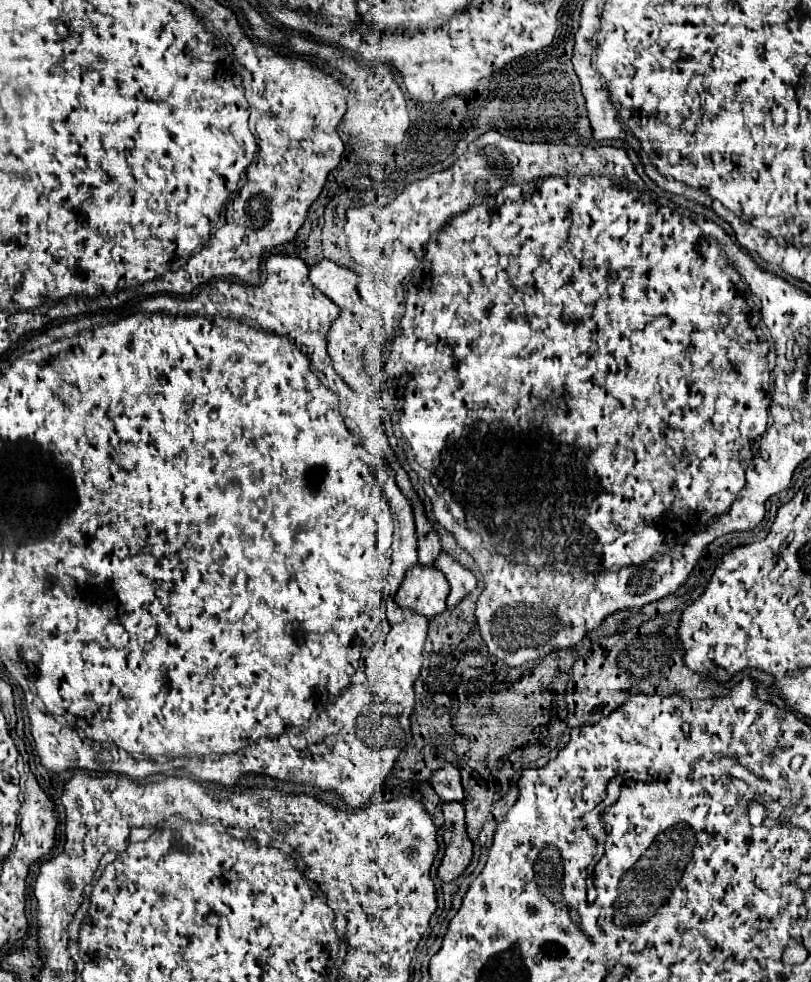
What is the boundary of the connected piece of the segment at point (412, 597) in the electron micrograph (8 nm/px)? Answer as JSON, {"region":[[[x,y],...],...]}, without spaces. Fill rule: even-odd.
{"region":[[[414,566],[406,574],[406,580],[402,582],[394,602],[400,608],[408,608],[430,620],[446,610],[446,598],[448,582],[444,580],[444,576],[440,576],[436,568]]]}

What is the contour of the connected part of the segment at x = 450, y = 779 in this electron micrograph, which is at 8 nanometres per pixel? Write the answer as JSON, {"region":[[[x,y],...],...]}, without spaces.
{"region":[[[446,762],[442,768],[432,772],[432,786],[444,802],[464,800],[464,786],[462,786],[460,772],[450,762]]]}

